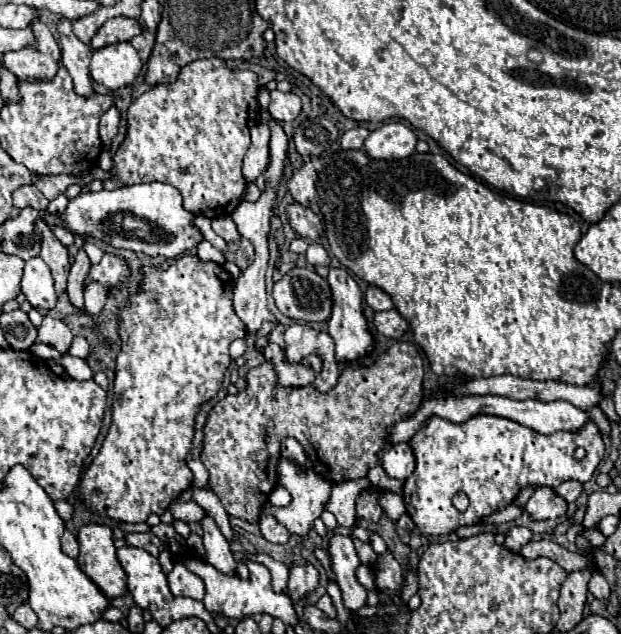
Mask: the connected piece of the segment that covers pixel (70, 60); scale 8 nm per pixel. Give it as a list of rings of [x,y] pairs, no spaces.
[[[62,18],[58,22],[58,32],[60,32],[62,64],[68,68],[70,76],[74,80],[74,90],[80,96],[90,96],[94,92],[90,76],[88,76],[88,64],[90,64],[92,50],[74,36],[72,20]]]

